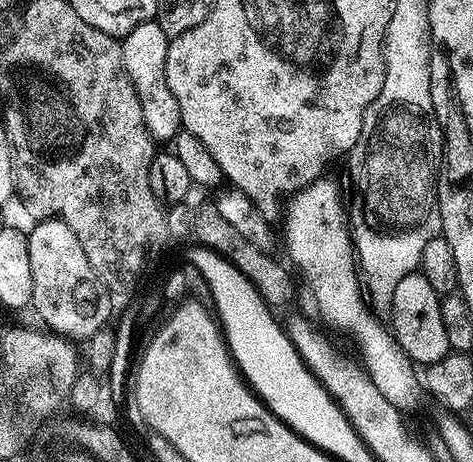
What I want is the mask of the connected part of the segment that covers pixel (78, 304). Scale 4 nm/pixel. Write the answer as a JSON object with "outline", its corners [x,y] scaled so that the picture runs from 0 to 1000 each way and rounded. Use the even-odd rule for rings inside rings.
{"outline":[[[89,474],[70,491],[76,494],[57,502],[59,537],[63,539],[63,600],[68,602],[66,671],[72,669],[85,680],[87,695],[82,693],[82,697],[87,701],[101,699],[93,703],[144,729],[171,725],[178,738],[192,736],[199,721],[230,706],[228,688],[239,688],[241,641],[237,632],[207,600],[207,591],[199,591],[199,574],[190,574],[190,565],[182,565],[182,548],[165,522],[165,513],[156,513],[156,496],[148,496],[148,487],[140,487],[127,474]]]}

